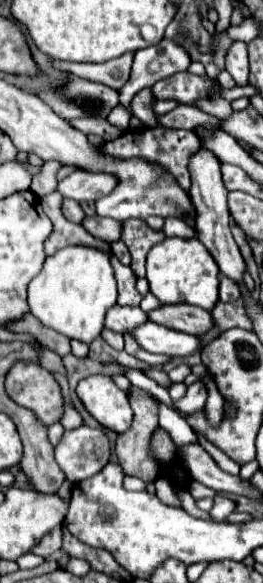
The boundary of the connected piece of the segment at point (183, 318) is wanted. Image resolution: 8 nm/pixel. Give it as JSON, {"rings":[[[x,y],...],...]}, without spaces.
{"rings":[[[162,305],[156,313],[150,313],[148,319],[190,335],[204,335],[214,327],[212,313],[194,305]]]}

